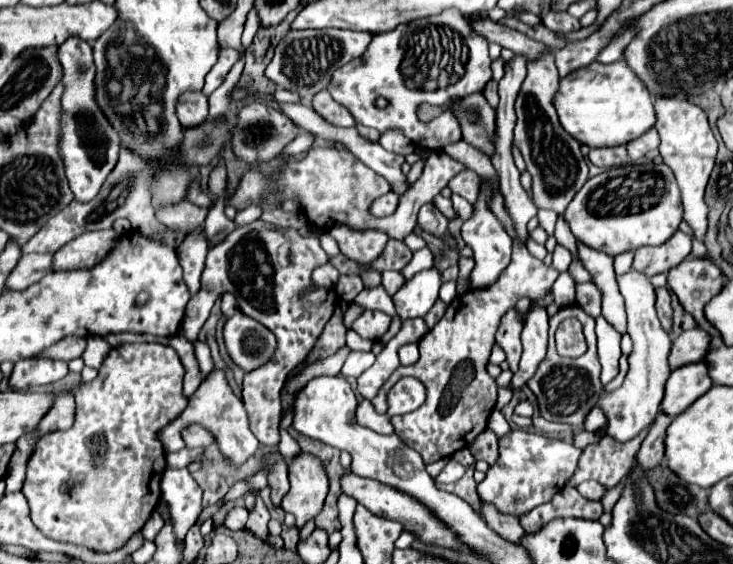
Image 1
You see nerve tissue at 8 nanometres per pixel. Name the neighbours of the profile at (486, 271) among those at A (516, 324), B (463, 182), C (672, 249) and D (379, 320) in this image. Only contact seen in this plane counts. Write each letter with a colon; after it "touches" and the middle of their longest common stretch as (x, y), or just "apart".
A: apart
B: touches (479, 193)
C: apart
D: apart

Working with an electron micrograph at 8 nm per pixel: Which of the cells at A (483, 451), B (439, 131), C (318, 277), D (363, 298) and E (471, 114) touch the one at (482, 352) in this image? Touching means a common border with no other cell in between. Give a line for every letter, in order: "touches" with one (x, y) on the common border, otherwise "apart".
A: touches (476, 436)
B: touches (451, 143)
C: apart
D: apart
E: touches (475, 146)

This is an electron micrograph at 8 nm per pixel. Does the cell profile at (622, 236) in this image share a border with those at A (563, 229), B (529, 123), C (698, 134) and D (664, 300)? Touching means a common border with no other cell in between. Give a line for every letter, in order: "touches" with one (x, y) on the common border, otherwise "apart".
A: touches (569, 227)
B: touches (574, 195)
C: touches (678, 188)
D: apart

